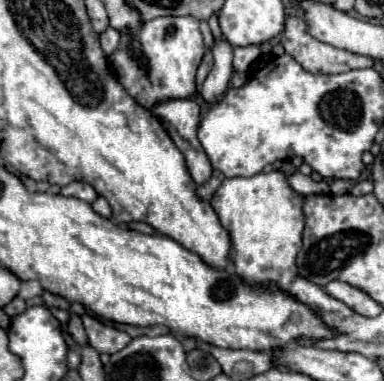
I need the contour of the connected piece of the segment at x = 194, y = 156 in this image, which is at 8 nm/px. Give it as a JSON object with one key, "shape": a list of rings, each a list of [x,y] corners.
{"shape":[[[172,99],[158,103],[152,113],[160,119],[174,145],[182,151],[192,179],[198,185],[208,181],[212,167],[196,137],[200,125],[200,105],[192,99]]]}

